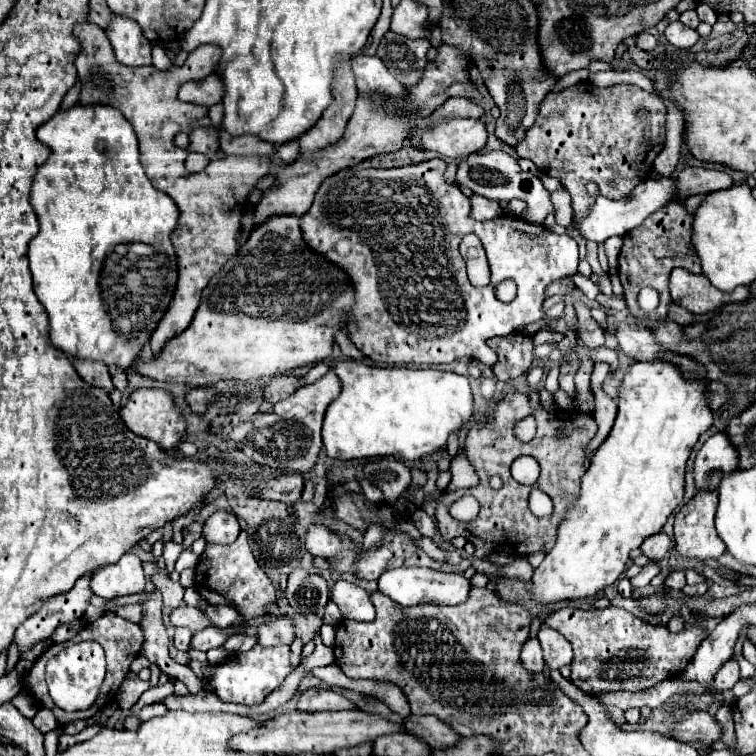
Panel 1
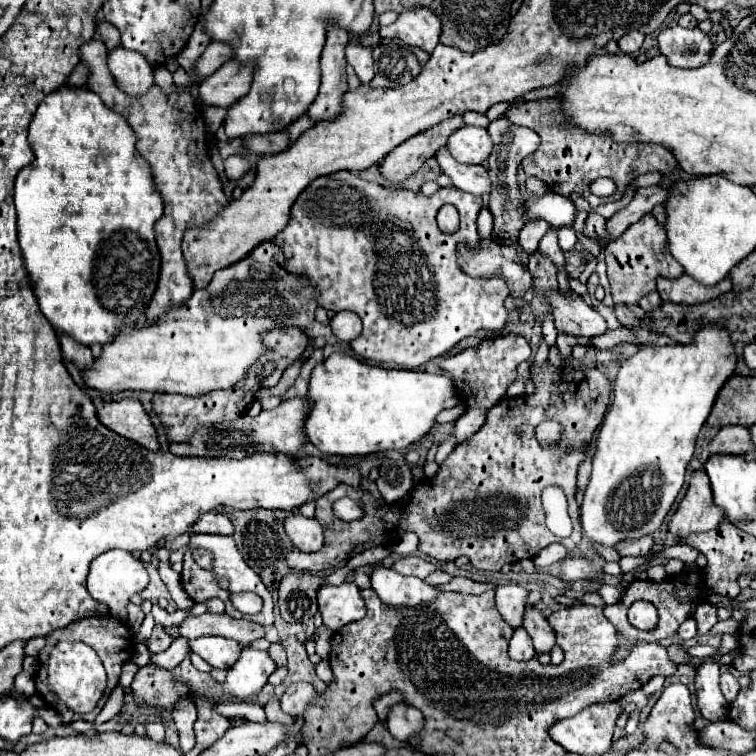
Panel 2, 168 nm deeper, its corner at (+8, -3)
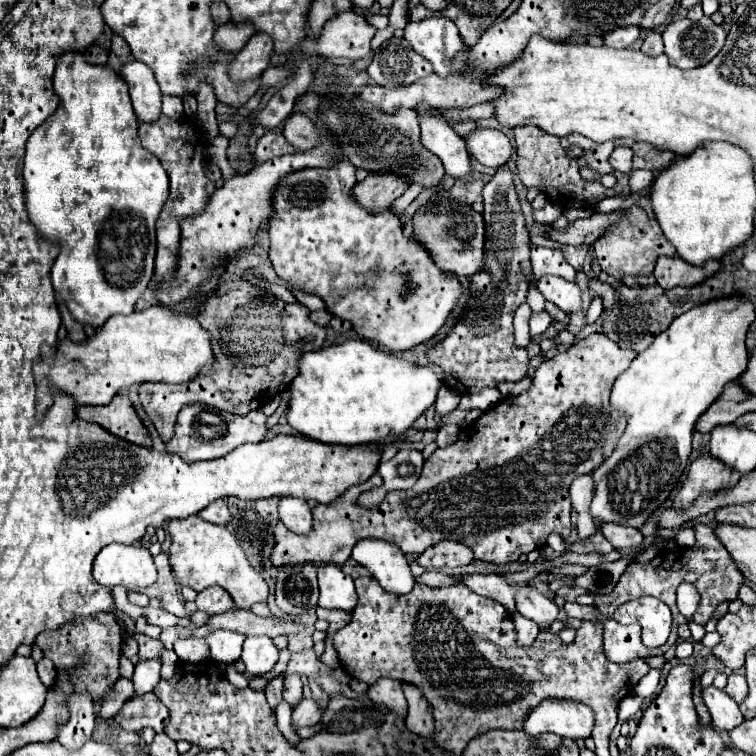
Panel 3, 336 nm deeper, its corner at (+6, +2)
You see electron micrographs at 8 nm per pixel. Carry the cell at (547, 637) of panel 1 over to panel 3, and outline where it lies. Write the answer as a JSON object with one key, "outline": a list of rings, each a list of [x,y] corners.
{"outline":[[[530,586],[522,588],[516,594],[516,610],[524,618],[536,622],[538,628],[542,628],[542,630],[550,628],[550,624],[558,618],[558,606],[550,598],[542,596],[538,590],[534,590]]]}

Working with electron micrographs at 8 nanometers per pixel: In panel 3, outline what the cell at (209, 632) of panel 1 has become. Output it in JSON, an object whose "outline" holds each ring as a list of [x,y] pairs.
{"outline":[[[156,656],[152,660],[140,660],[136,664],[136,670],[132,676],[136,696],[154,690],[154,686],[160,682],[160,666],[162,666],[160,656]]]}

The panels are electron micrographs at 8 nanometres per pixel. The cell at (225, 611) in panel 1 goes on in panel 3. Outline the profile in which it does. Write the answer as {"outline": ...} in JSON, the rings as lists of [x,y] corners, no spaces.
{"outline":[[[212,586],[204,592],[200,592],[196,596],[196,604],[198,604],[198,610],[202,610],[206,614],[220,614],[220,612],[226,612],[226,610],[234,608],[232,598],[220,586]]]}

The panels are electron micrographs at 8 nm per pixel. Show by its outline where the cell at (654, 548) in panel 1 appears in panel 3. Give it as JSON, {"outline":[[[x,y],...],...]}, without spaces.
{"outline":[[[600,524],[602,534],[606,540],[616,548],[616,550],[626,550],[626,548],[638,548],[644,544],[644,536],[640,530],[630,528],[630,526],[620,526],[620,524]]]}

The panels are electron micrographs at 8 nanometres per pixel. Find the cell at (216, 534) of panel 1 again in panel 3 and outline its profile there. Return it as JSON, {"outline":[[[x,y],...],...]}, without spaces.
{"outline":[[[216,500],[212,502],[210,506],[206,506],[204,510],[200,510],[198,514],[202,520],[206,522],[212,522],[212,524],[220,524],[220,526],[226,526],[230,522],[230,512],[228,512],[228,506],[224,500]]]}

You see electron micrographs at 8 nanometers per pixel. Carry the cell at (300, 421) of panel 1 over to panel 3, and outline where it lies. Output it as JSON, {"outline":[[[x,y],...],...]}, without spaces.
{"outline":[[[192,404],[180,410],[180,416],[176,420],[176,436],[166,444],[166,450],[178,454],[186,462],[212,460],[212,458],[226,456],[228,452],[232,452],[242,444],[250,444],[250,442],[256,444],[260,440],[266,440],[268,430],[270,426],[260,410],[252,410],[246,416],[238,416],[230,412],[212,412],[206,406]]]}

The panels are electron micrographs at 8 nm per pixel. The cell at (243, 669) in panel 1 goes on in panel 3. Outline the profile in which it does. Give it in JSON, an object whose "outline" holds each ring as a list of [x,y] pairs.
{"outline":[[[250,636],[244,642],[242,662],[246,666],[246,674],[250,678],[262,676],[274,668],[278,662],[278,648],[268,636]]]}

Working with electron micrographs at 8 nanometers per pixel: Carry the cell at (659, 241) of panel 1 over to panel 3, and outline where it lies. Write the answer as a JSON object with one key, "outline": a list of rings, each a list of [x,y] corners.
{"outline":[[[632,206],[624,212],[622,224],[612,226],[612,230],[596,240],[594,254],[598,258],[600,268],[622,282],[624,276],[650,276],[654,272],[654,264],[660,256],[676,256],[676,250],[662,234],[662,228],[656,220],[650,220],[640,206]]]}

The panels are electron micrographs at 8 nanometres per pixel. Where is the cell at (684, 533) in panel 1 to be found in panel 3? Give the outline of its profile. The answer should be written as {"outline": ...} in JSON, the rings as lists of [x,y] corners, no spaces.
{"outline":[[[700,456],[696,458],[690,468],[688,476],[680,488],[680,492],[674,498],[674,508],[676,512],[690,510],[696,502],[698,496],[702,494],[716,494],[716,492],[726,492],[738,484],[736,476],[720,464],[720,460],[712,460],[712,456]]]}

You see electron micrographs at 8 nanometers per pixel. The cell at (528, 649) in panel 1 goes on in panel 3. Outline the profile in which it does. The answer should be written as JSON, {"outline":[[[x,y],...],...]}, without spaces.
{"outline":[[[518,612],[512,618],[514,618],[514,626],[516,626],[516,642],[518,642],[518,646],[522,646],[522,648],[532,646],[538,632],[540,632],[536,628],[536,624],[532,624],[532,620],[530,622],[524,620],[524,616],[520,616]]]}

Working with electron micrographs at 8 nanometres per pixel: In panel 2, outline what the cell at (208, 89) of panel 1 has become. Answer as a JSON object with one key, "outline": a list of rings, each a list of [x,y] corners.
{"outline":[[[230,59],[200,83],[200,103],[206,107],[230,107],[250,91],[252,73],[254,69],[250,69],[250,65],[238,65],[238,61]]]}

